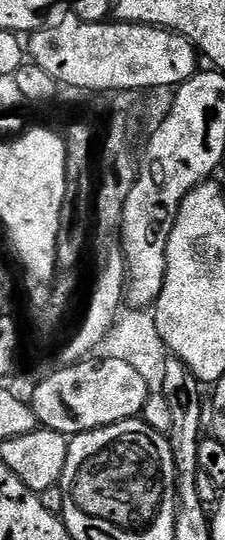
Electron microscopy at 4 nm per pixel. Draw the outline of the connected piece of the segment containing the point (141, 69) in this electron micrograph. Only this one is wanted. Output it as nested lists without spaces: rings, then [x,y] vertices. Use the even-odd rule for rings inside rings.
[[[68,19],[62,25],[49,23],[45,29],[32,34],[27,41],[27,53],[32,64],[39,66],[57,81],[58,86],[70,85],[82,91],[94,89],[97,93],[105,93],[111,89],[114,94],[128,89],[169,89],[176,90],[177,86],[191,79],[199,71],[199,53],[193,42],[180,37],[169,29],[161,29],[158,25],[132,25],[116,19],[97,22],[85,22]]]

